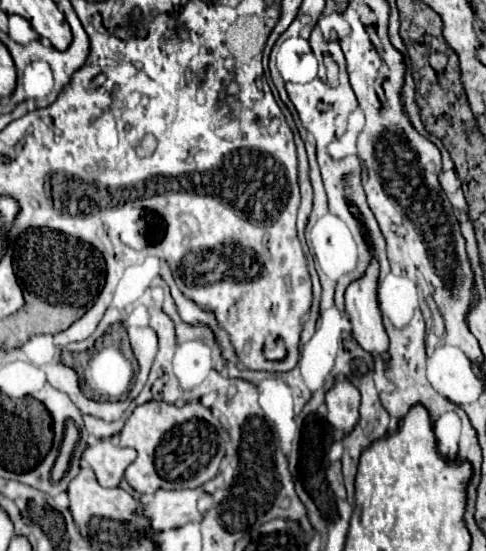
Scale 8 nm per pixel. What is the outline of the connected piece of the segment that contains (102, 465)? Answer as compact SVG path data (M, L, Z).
M101 440L83 452L83 460L95 472L95 478L105 488L115 488L125 468L135 460L137 452L133 448L119 448L111 440Z

